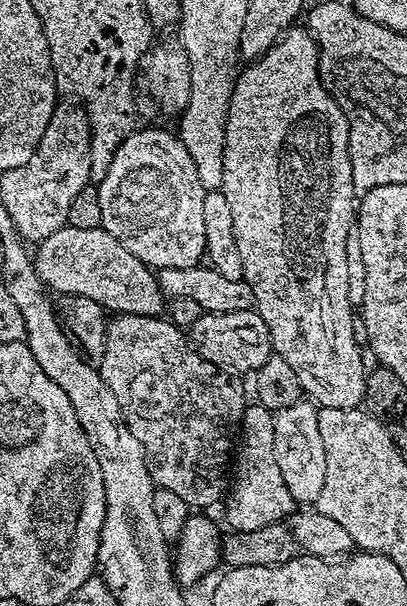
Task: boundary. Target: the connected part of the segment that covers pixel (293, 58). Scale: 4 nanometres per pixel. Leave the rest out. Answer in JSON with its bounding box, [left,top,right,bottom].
[220,25,366,409]

